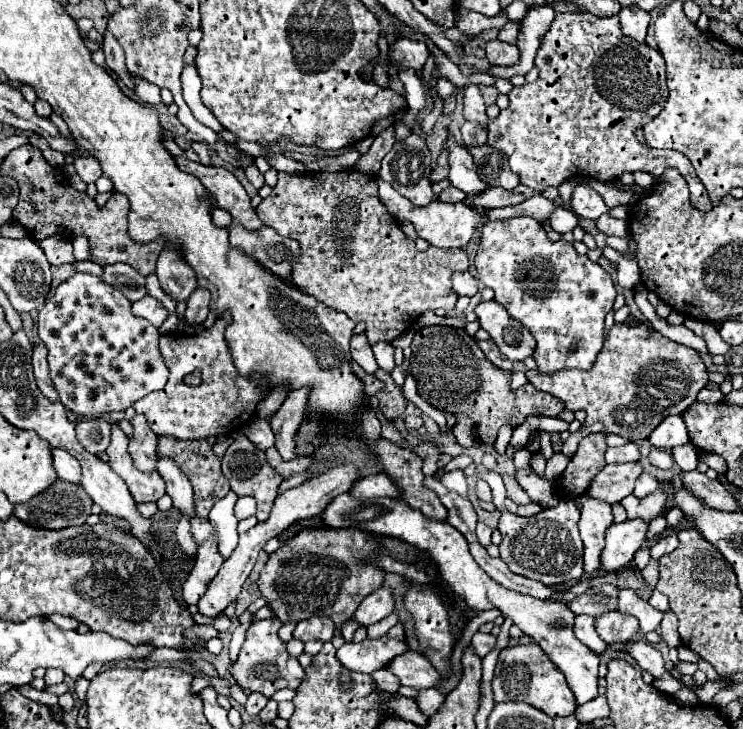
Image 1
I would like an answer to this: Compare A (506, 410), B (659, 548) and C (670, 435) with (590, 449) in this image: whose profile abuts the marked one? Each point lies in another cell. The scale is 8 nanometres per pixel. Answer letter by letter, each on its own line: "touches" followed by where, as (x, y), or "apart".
A: apart
B: apart
C: apart

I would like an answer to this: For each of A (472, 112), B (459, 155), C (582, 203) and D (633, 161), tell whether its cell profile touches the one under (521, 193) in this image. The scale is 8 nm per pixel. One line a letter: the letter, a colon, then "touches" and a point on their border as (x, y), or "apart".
A: apart
B: touches (482, 191)
C: apart
D: touches (531, 187)

